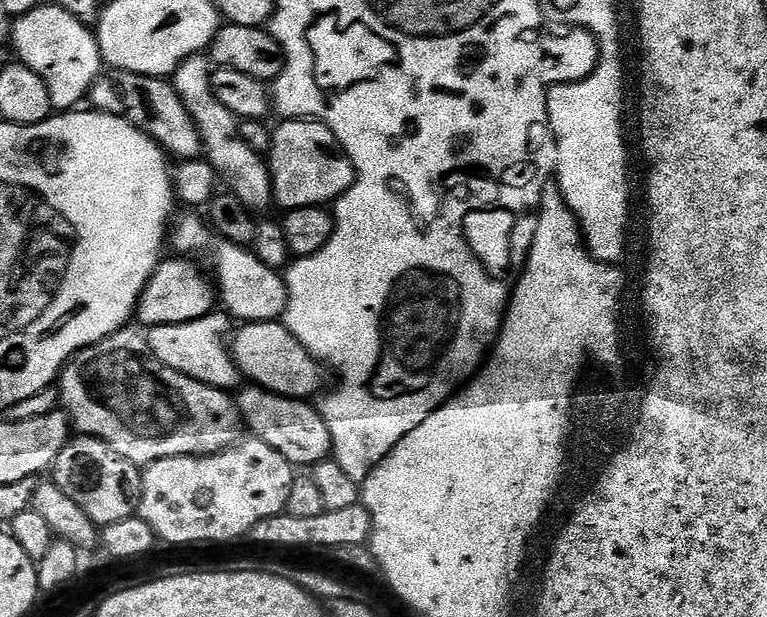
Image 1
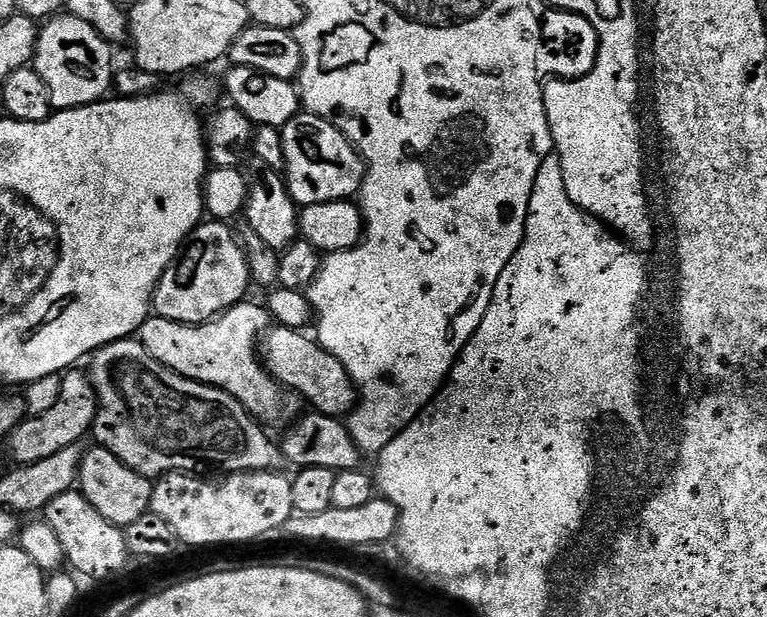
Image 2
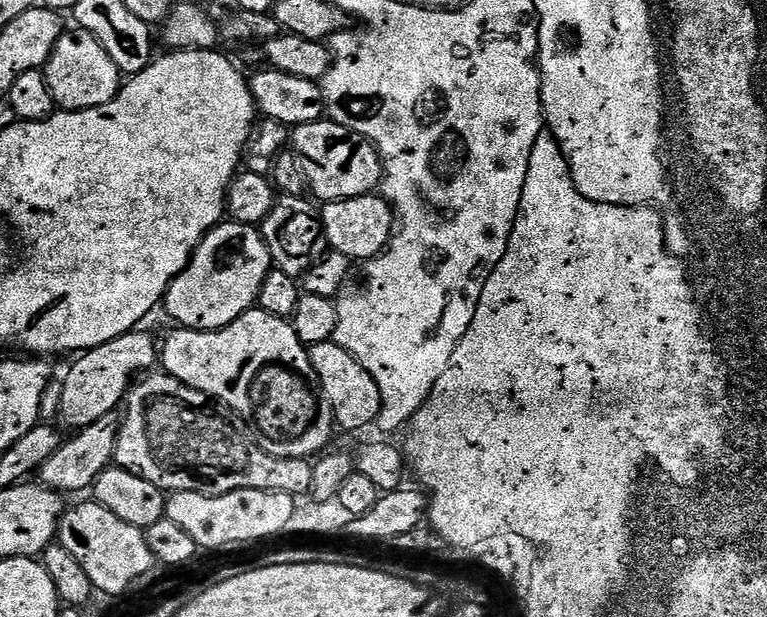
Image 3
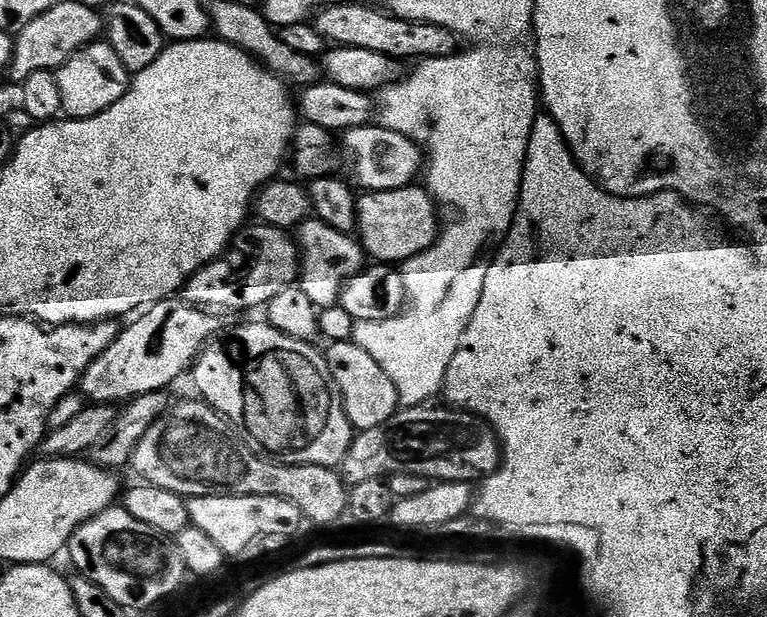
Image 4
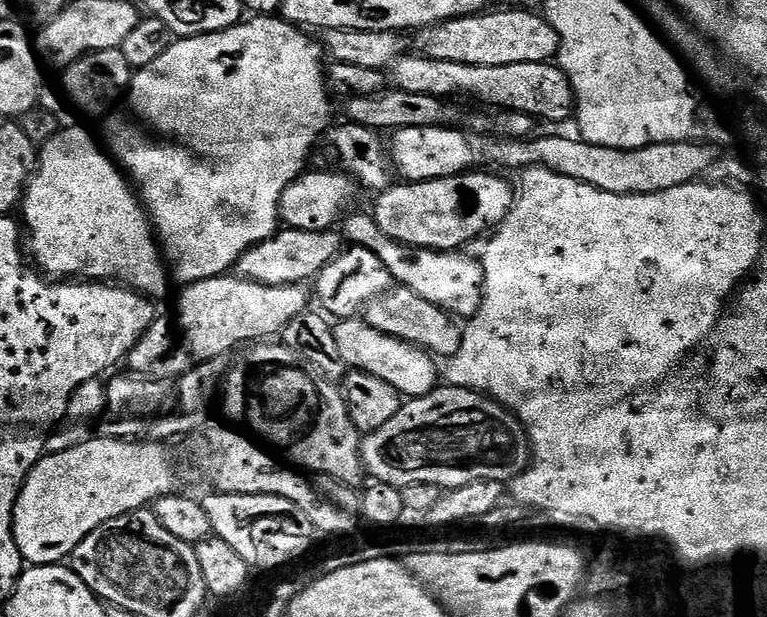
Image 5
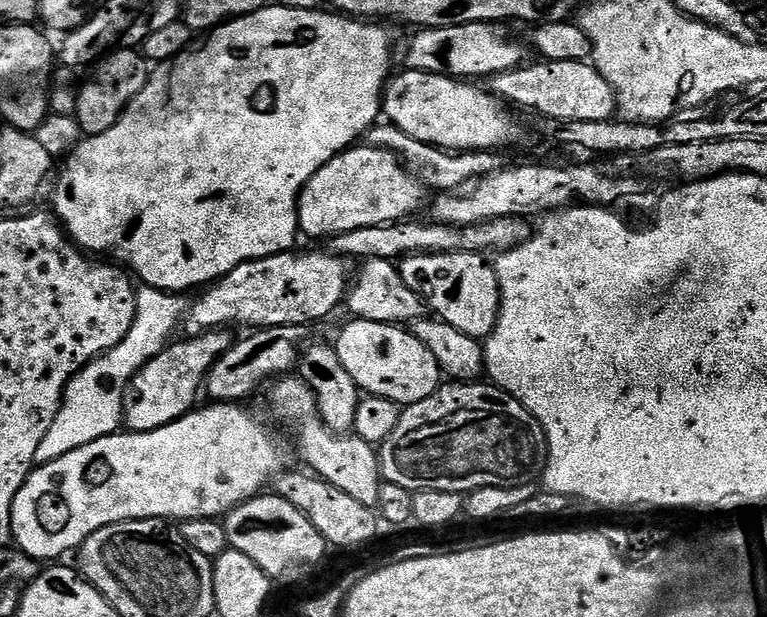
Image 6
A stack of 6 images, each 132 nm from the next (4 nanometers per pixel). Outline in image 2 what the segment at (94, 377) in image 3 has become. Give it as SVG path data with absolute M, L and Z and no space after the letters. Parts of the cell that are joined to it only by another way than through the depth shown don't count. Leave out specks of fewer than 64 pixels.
M80 370L63 373L62 394L58 394L54 407L41 416L28 416L21 420L8 436L6 447L17 465L42 462L42 458L50 458L50 454L58 454L58 450L66 450L66 446L80 444L83 436L91 433L92 425L96 422L96 391L89 373L76 371Z

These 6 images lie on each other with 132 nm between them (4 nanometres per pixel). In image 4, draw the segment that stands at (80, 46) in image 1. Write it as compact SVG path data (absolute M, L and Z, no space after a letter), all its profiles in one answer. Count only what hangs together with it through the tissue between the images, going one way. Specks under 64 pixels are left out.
M97 42L79 48L56 72L56 81L58 91L62 93L63 115L74 120L85 120L102 114L126 94L130 74L126 66L122 66L122 58L114 54L107 42Z

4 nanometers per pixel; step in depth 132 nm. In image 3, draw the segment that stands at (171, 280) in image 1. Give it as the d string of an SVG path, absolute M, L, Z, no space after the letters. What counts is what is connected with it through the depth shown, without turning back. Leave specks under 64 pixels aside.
M221 222L206 233L194 250L186 270L182 270L178 278L174 278L174 282L164 295L162 308L168 311L170 319L177 320L175 323L179 327L194 328L198 332L219 332L220 329L230 326L230 322L234 322L243 312L257 307L262 286L273 268L272 255L259 227Z

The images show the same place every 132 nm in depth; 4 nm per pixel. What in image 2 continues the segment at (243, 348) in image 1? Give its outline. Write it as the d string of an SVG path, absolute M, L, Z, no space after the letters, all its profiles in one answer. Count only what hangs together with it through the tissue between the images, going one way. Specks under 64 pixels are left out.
M273 327L262 340L264 367L279 384L299 394L307 403L309 400L317 413L347 417L358 403L356 385L334 354L326 351L311 335L304 335L308 334L294 328Z

